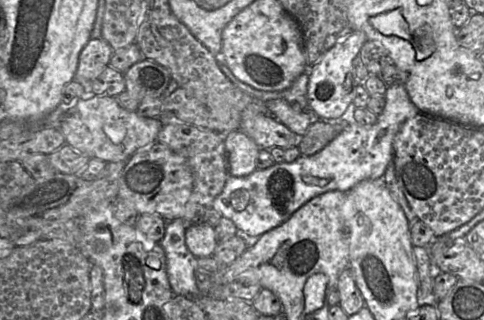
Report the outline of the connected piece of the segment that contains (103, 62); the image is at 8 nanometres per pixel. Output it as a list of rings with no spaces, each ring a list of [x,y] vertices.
[[[102,38],[90,39],[82,49],[74,80],[89,84],[109,65],[114,51]]]

